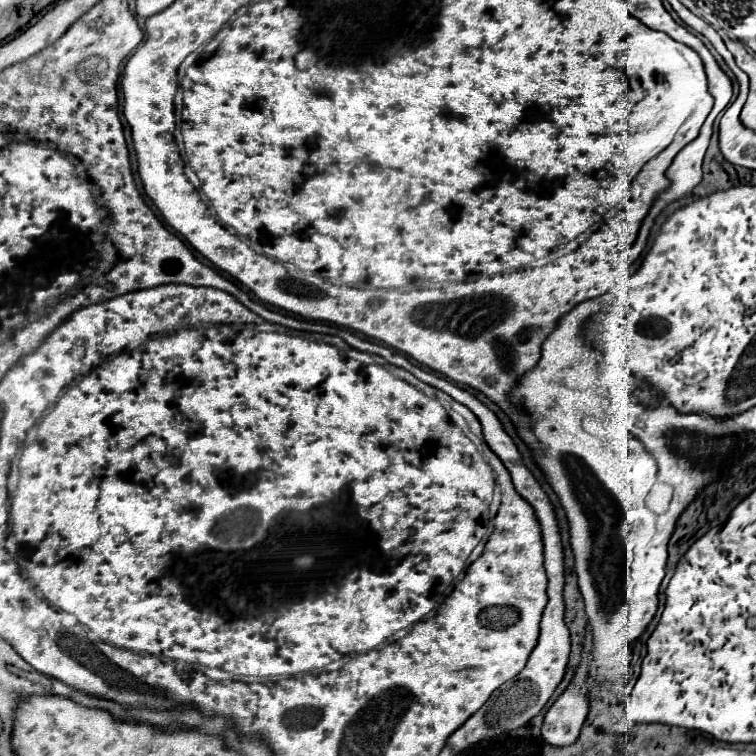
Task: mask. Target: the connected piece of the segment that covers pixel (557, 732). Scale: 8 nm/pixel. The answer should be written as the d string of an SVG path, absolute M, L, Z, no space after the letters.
M569 685L545 713L541 729L543 739L551 745L571 745L579 737L587 711L589 697L577 685Z

